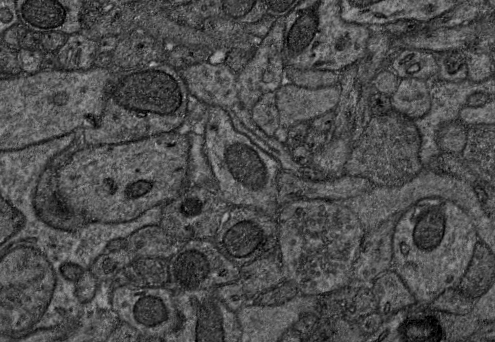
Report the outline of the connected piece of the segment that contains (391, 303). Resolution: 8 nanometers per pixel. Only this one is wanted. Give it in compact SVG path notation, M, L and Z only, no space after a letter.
M391 268L372 282L372 290L378 302L377 311L386 320L401 309L416 304L416 299L400 276Z

